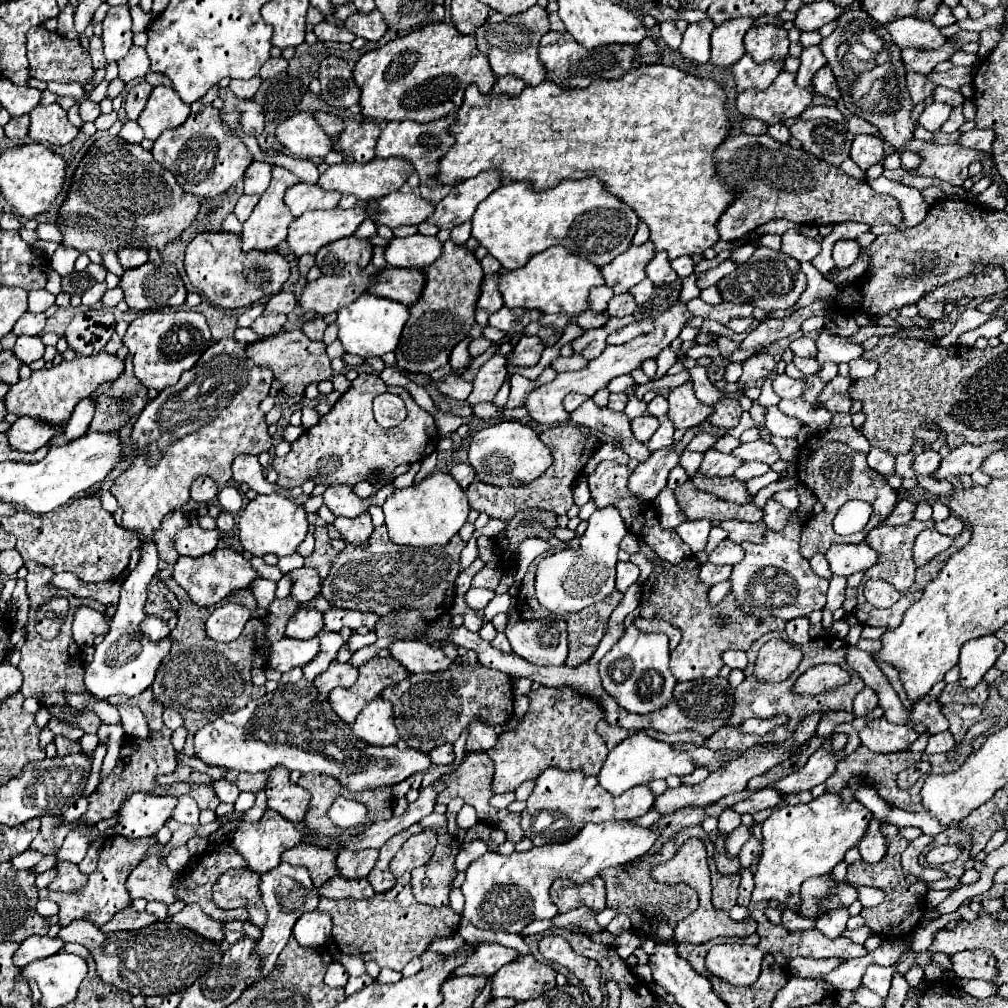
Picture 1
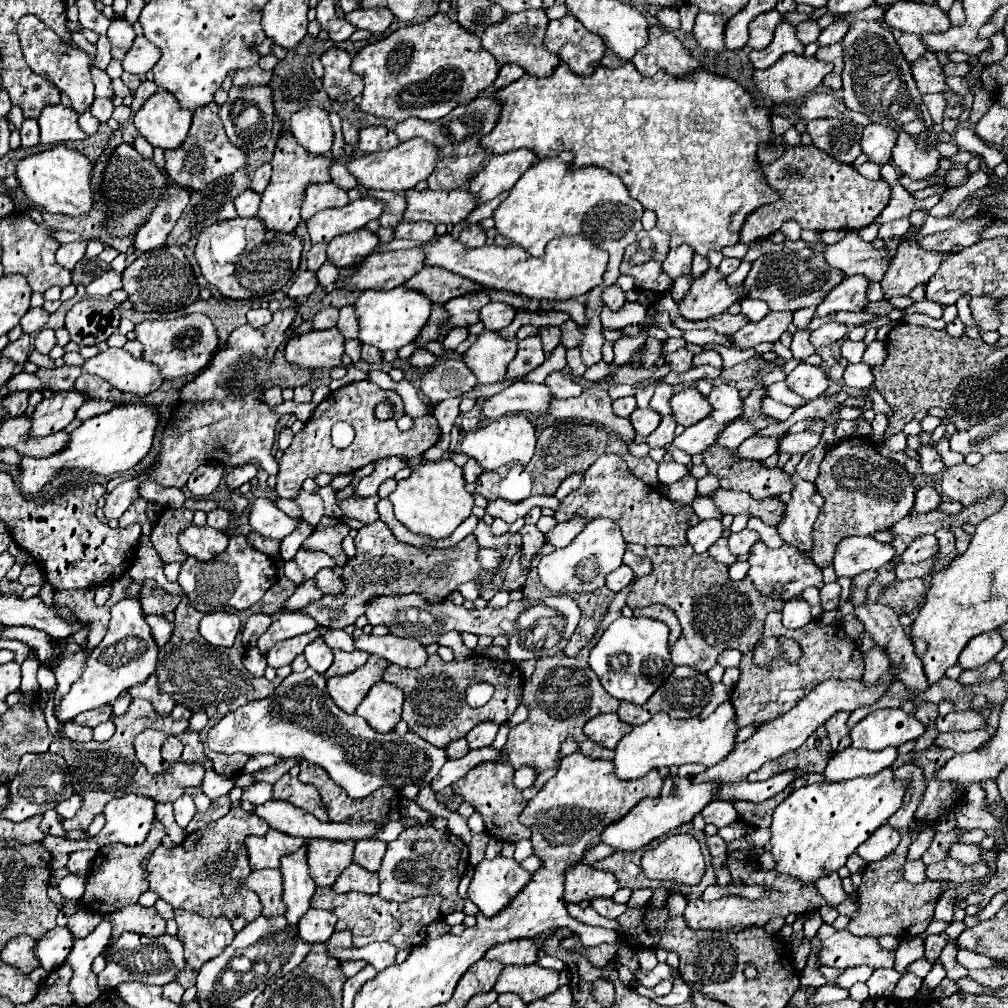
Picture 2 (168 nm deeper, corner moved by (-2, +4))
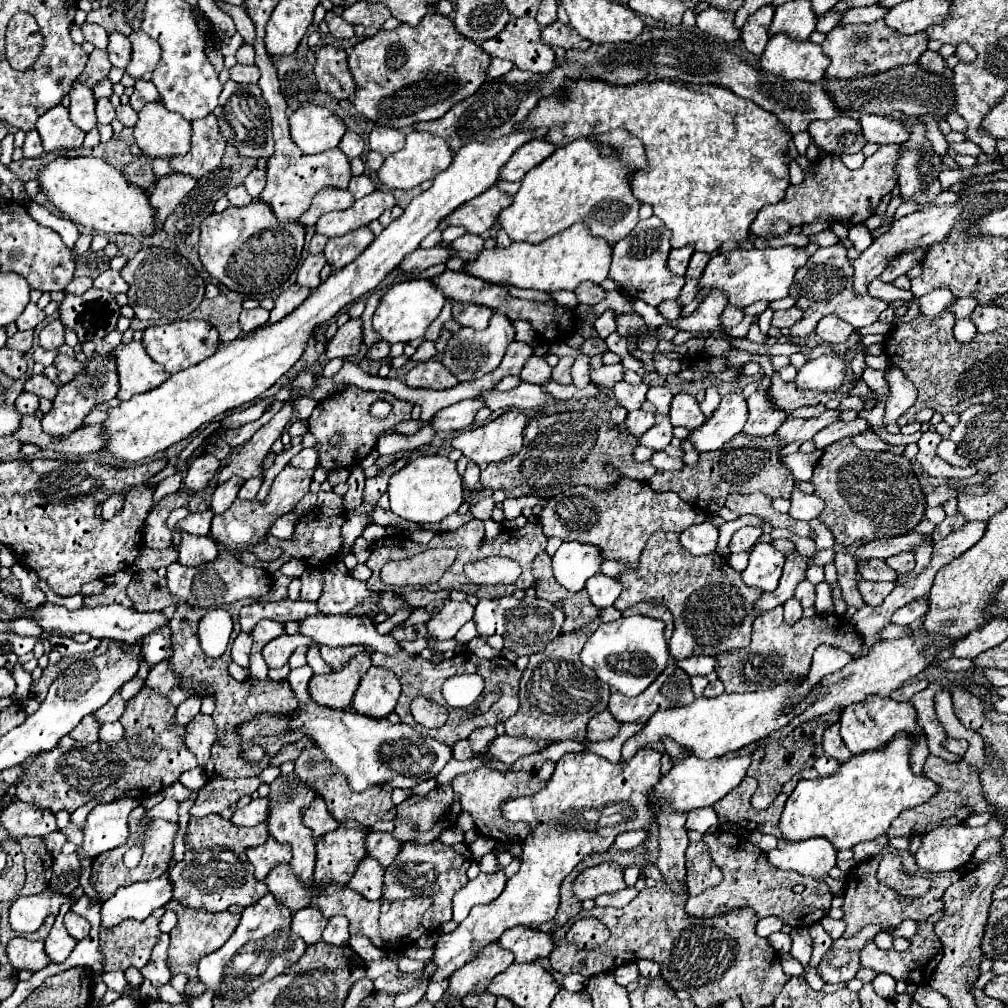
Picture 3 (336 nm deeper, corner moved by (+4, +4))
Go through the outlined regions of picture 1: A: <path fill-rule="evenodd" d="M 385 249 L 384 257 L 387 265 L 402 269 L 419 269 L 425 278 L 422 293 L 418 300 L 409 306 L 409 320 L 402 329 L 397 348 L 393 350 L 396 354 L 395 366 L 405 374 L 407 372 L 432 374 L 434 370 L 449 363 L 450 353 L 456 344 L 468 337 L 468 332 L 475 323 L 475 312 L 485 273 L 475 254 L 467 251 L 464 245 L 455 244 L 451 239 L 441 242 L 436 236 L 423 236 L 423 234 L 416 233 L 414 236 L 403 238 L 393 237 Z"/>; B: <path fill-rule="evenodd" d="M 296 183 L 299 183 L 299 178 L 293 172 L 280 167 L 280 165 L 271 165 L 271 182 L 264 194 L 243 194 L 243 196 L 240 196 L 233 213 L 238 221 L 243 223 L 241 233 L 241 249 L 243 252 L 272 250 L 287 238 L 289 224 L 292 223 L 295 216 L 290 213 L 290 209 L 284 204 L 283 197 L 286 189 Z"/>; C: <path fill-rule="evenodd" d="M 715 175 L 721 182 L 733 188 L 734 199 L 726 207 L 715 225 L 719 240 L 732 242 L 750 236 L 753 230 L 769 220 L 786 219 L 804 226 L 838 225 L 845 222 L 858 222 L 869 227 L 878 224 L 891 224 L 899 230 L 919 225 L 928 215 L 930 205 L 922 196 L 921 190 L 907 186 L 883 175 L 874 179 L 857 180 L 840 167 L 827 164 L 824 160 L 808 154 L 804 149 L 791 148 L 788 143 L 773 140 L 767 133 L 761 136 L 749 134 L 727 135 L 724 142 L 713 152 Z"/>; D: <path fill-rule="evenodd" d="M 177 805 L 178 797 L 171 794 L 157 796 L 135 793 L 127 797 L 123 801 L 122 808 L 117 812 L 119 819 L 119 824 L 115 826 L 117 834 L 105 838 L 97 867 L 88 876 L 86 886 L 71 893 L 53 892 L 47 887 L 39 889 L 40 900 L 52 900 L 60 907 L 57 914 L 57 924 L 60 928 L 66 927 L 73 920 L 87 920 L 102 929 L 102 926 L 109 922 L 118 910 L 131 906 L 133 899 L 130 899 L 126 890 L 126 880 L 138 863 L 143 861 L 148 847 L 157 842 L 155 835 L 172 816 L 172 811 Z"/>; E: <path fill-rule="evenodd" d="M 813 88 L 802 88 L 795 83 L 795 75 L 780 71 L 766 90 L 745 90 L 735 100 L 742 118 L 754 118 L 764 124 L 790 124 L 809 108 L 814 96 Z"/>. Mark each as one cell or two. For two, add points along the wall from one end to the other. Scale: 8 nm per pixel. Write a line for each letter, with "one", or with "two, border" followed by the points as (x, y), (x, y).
A: two, border (443, 242), (437, 258), (431, 264), (418, 268)
B: two, border (260, 195), (255, 206), (243, 222)
C: two, border (867, 179), (867, 183), (875, 191), (891, 195), (898, 202), (903, 222), (896, 226)
D: two, border (116, 834), (125, 838), (154, 836)
E: one

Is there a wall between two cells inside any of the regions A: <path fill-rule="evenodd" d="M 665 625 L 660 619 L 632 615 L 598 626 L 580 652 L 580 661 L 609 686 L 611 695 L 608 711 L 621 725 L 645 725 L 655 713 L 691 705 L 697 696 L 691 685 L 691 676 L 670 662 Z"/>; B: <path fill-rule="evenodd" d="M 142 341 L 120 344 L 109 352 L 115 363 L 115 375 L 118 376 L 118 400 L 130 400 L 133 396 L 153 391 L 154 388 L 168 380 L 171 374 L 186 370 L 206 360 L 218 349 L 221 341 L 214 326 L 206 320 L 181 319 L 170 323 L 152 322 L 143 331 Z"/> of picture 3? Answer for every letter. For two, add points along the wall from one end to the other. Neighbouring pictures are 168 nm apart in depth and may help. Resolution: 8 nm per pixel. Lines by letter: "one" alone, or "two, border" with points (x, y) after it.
A: two, border (670, 662), (648, 687), (633, 698), (623, 695), (619, 691), (614, 690), (612, 692)
B: two, border (142, 342), (145, 351), (170, 374)

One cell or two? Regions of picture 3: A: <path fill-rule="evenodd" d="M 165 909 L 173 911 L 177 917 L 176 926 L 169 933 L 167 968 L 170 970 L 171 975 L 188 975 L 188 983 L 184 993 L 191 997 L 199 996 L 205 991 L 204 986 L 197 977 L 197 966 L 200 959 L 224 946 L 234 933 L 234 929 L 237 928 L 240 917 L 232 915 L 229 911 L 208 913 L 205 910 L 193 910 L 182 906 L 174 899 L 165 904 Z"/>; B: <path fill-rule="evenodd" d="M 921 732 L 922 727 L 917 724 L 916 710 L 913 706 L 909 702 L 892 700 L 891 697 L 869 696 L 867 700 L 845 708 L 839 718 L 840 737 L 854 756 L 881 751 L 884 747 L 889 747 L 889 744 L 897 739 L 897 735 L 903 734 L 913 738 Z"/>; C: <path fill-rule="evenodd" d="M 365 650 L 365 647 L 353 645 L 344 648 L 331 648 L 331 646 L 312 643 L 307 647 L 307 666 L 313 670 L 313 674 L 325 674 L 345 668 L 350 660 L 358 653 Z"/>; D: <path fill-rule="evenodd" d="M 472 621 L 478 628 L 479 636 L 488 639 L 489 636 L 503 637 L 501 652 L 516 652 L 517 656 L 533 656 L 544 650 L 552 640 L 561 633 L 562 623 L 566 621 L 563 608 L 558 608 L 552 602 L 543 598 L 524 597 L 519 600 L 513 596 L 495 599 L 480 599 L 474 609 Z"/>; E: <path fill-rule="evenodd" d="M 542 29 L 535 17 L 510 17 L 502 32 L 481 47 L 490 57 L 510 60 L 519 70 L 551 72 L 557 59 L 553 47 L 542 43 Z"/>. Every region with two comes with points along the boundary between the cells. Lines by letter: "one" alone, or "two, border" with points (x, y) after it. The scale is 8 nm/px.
A: one
B: one
C: two, border (321, 645), (319, 647), (319, 654), (333, 670)
D: one
E: one

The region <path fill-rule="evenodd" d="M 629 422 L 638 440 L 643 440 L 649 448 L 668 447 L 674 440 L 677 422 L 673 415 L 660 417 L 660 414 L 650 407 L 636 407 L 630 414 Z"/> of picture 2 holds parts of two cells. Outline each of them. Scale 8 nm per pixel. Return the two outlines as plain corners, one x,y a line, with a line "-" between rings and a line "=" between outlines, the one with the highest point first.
636,407
629,417
629,422
631,422
638,440
642,440
651,434
660,425
661,421
660,414
650,407
645,409
=
663,416
660,425
642,440
649,446
649,448
657,448
657,446
668,447
674,440
674,430
676,430
676,425
677,422
675,416

